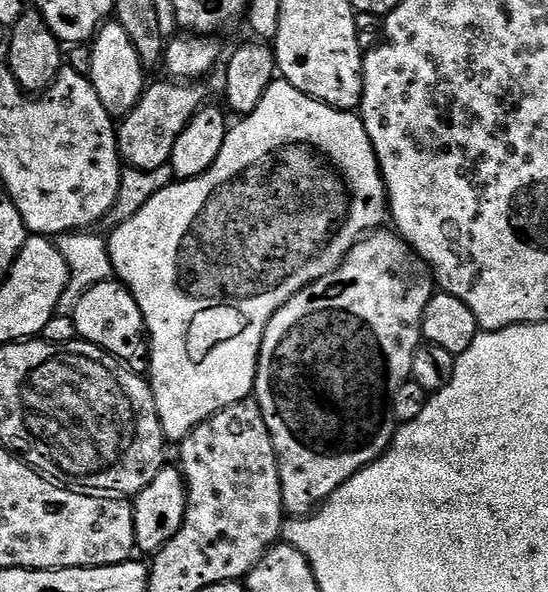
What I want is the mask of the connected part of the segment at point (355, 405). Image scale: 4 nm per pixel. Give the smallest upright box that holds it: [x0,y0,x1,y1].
[253,230,437,518]

